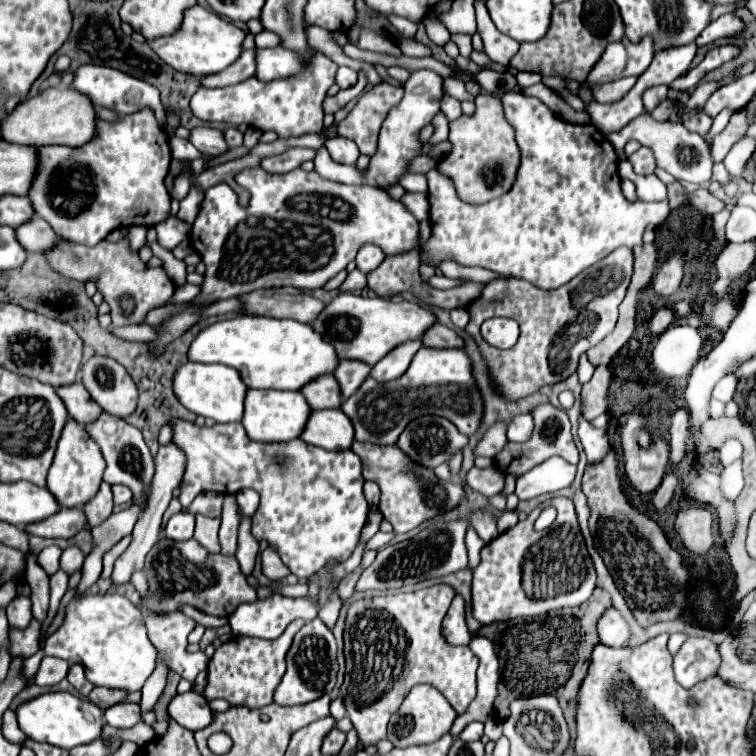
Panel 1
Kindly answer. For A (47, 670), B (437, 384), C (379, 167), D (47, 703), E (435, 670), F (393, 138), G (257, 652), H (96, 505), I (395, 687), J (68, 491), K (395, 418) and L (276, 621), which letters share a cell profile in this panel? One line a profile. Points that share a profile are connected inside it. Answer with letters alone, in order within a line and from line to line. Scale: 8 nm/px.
A
B K
C F
D
E I
G
H
J
L

